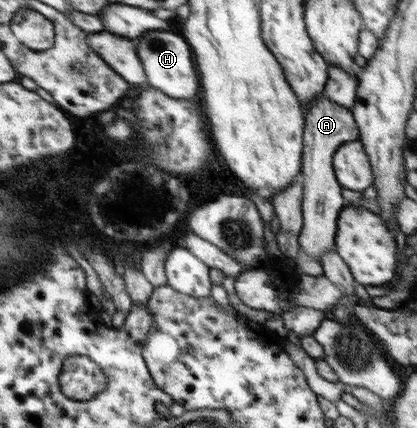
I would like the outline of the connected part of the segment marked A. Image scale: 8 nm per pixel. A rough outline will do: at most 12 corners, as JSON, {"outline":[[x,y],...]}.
{"outline":[[320,93],[306,111],[299,248],[336,246],[347,202],[333,167],[358,140],[352,110]]}

